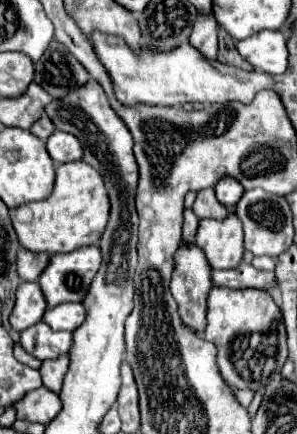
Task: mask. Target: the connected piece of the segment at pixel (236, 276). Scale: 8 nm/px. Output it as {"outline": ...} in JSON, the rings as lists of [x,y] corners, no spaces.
{"outline":[[[241,262],[237,268],[231,270],[213,270],[213,284],[227,286],[227,288],[259,288],[271,290],[279,288],[279,280],[273,272],[261,272],[251,264]]]}

